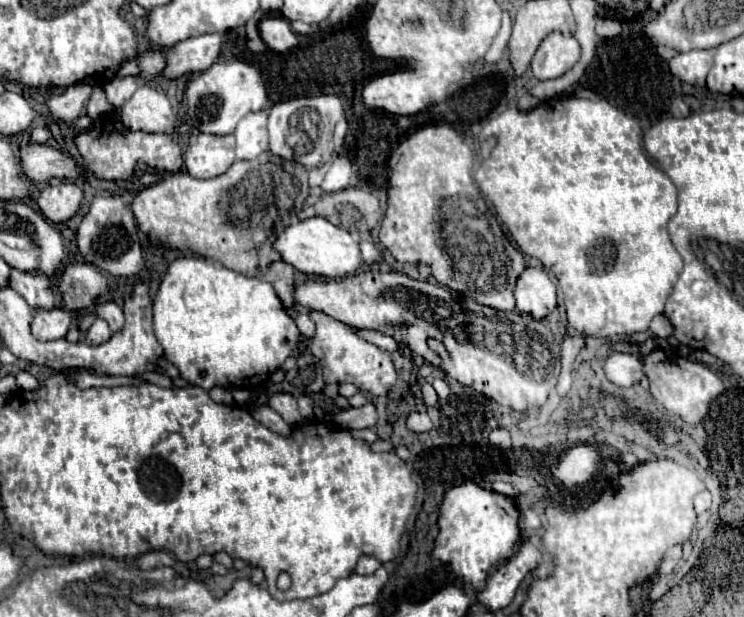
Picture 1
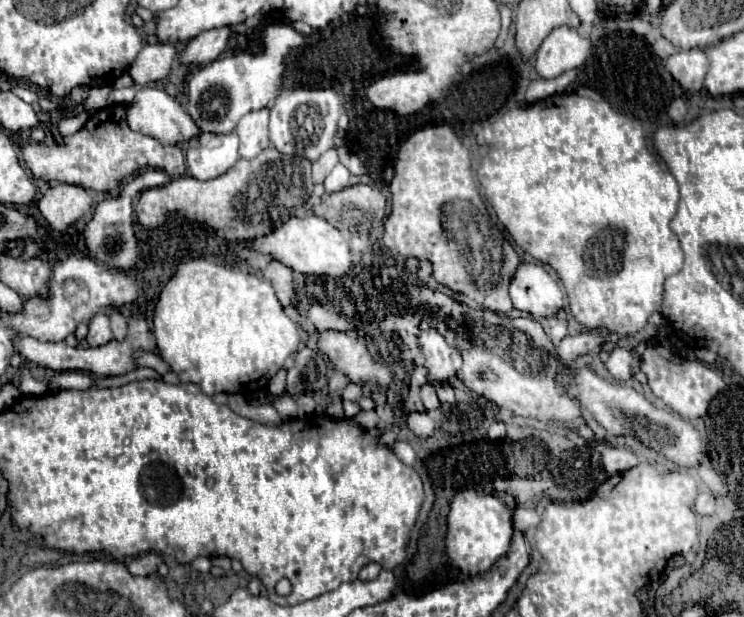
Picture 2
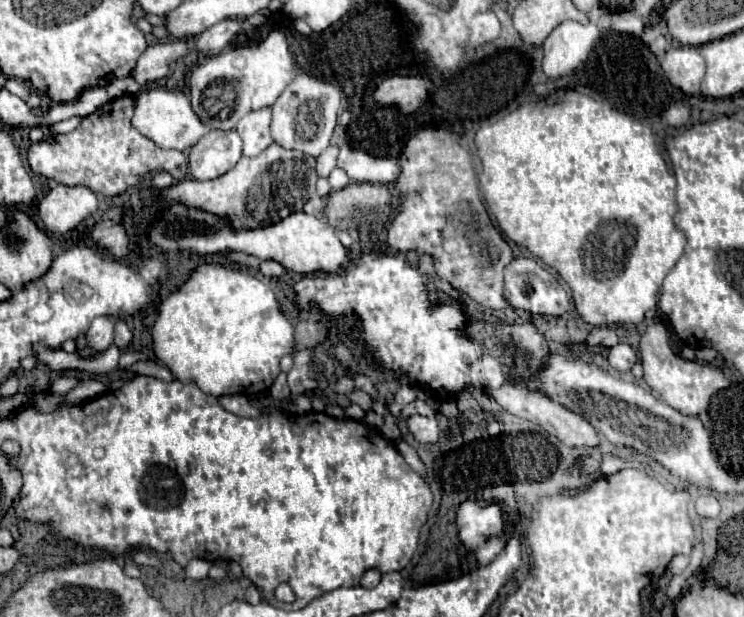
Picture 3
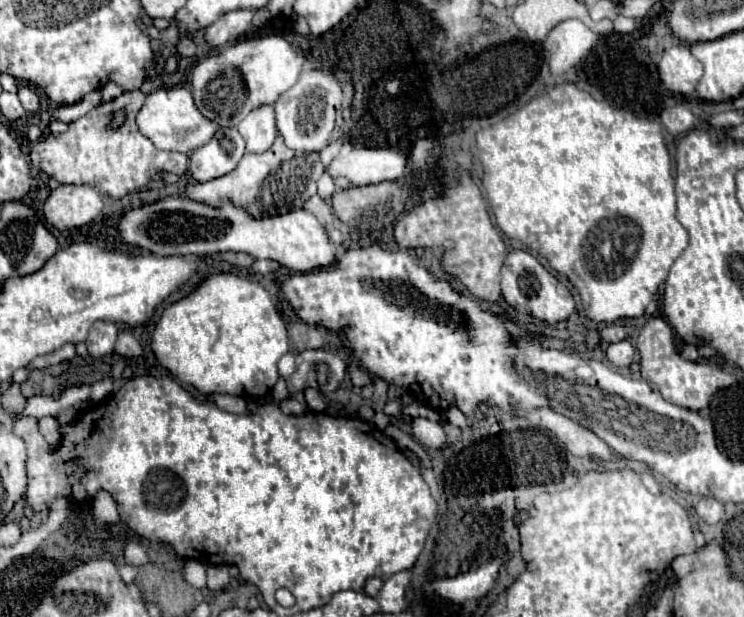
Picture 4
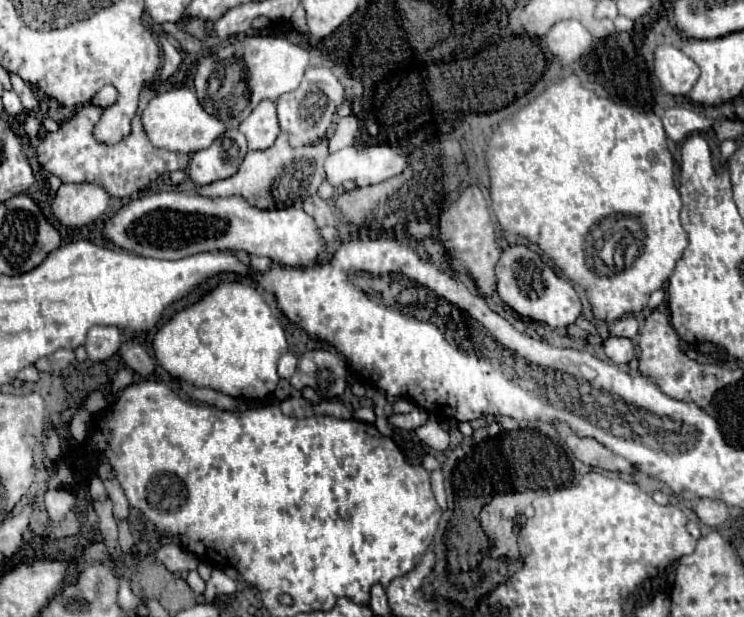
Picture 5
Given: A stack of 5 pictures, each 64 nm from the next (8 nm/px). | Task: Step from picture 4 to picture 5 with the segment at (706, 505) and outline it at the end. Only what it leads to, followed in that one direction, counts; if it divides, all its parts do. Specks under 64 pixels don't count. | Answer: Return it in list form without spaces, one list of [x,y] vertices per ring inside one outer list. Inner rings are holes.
[[[702,498],[702,500],[696,502],[694,510],[696,510],[700,522],[706,524],[706,526],[712,526],[712,528],[720,526],[728,518],[728,506],[724,502],[720,502],[720,500]]]

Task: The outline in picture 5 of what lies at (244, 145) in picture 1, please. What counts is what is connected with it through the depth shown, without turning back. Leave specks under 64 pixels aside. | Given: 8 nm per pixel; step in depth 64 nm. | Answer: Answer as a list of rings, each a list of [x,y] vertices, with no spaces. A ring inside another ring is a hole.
[[[262,100],[252,110],[252,114],[240,124],[240,132],[246,136],[250,150],[270,148],[280,134],[278,116],[276,116],[276,102]]]

